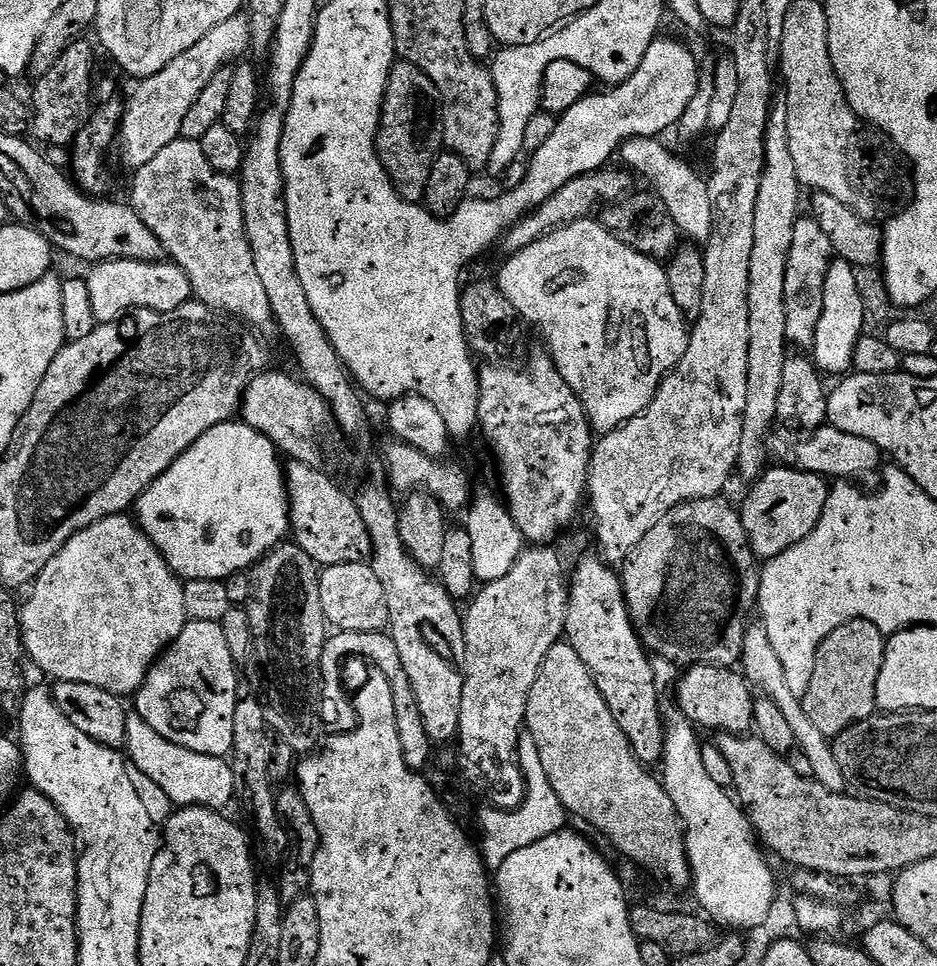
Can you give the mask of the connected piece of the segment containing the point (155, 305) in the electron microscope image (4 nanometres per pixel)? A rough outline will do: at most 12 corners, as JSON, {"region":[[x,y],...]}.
{"region":[[102,260],[86,276],[97,324],[193,299],[176,264]]}

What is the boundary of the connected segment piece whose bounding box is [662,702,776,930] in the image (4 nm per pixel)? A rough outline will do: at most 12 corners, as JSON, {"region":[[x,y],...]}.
{"region":[[663,705],[662,783],[709,921],[760,928],[776,876],[743,807]]}

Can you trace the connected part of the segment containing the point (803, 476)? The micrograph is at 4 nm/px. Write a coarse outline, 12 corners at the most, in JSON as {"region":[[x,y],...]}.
{"region":[[769,467],[738,511],[761,561],[818,526],[830,484]]}

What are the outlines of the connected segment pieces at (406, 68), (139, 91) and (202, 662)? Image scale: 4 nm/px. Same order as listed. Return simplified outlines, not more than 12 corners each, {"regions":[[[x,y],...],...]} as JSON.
{"regions":[[[393,64],[376,153],[396,193],[423,201],[444,148],[434,82]],[[247,15],[145,76],[123,109],[132,170],[170,142],[211,78],[252,39]],[[189,620],[134,711],[195,754],[232,750],[238,665]]]}

